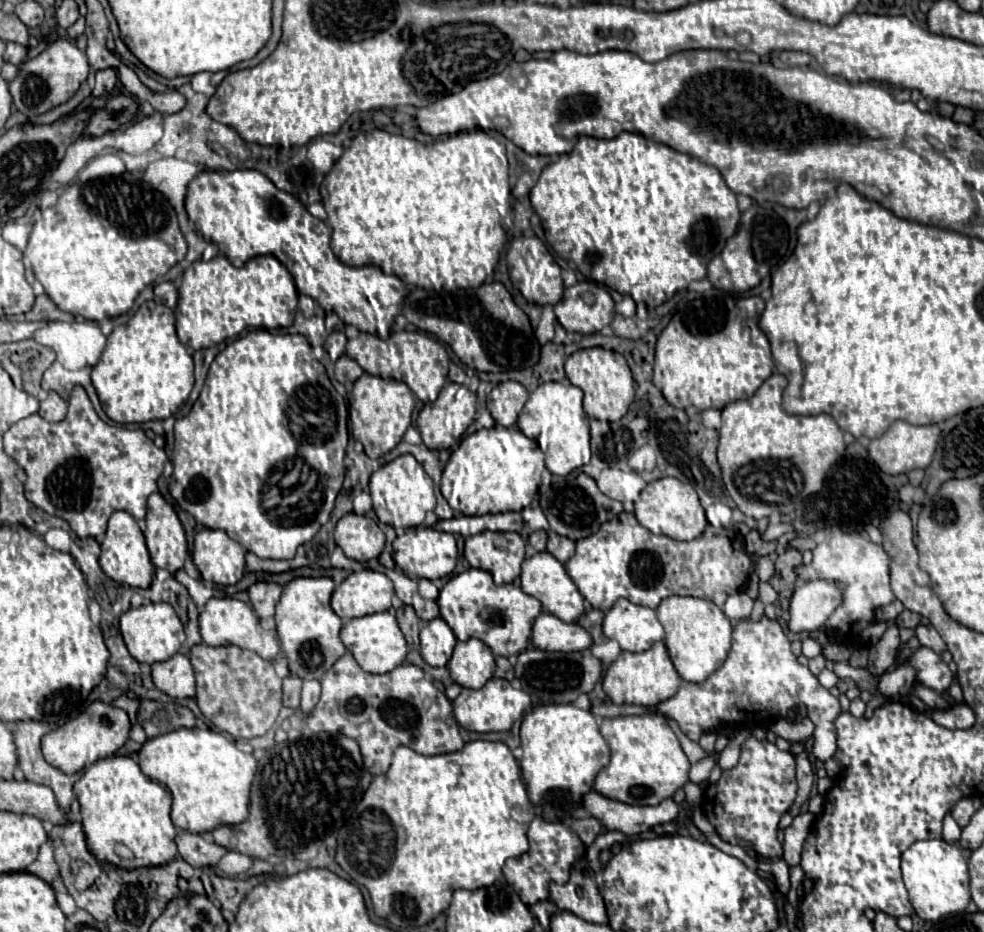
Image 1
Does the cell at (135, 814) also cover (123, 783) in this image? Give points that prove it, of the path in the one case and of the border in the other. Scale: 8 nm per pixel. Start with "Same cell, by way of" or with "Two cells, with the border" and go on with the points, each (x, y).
Same cell, by way of (121, 813)

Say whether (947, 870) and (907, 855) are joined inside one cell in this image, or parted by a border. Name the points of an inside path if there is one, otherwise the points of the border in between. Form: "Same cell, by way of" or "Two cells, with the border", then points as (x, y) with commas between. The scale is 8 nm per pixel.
Same cell, by way of (926, 865)

